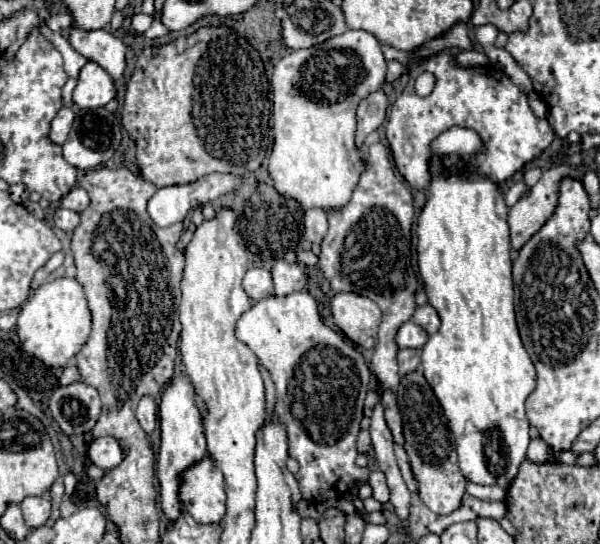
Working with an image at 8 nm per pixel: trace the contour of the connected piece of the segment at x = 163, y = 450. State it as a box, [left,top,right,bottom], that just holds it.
[158,377,206,521]

